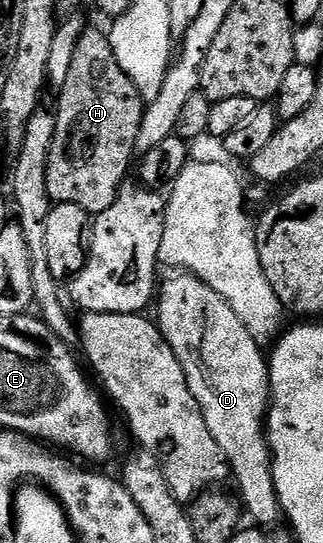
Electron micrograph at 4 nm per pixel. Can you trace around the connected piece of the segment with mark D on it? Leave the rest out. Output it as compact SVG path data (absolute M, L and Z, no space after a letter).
M173 274L169 281L162 283L159 288L159 299L156 301L157 316L156 323L159 325L165 340L171 346L171 350L175 350L175 358L179 358L179 362L183 366L183 374L187 378L187 386L191 386L191 394L195 394L195 402L199 402L199 406L203 410L203 418L207 422L207 430L211 430L211 438L215 438L215 442L219 442L219 450L225 456L225 463L229 465L229 471L232 479L237 479L236 495L241 501L241 507L244 515L249 516L254 525L266 526L265 524L273 524L278 519L282 519L283 513L281 503L277 501L277 491L275 490L275 482L273 481L273 466L271 463L271 453L269 450L269 440L265 437L265 422L267 413L271 407L271 393L269 390L269 362L266 353L263 351L262 345L255 342L255 338L247 330L247 326L243 326L243 322L239 322L239 314L235 314L235 310L231 310L231 306L227 306L227 302L219 294L215 294L215 290L211 290L211 286L207 286L207 282L200 280L198 276L192 274Z

